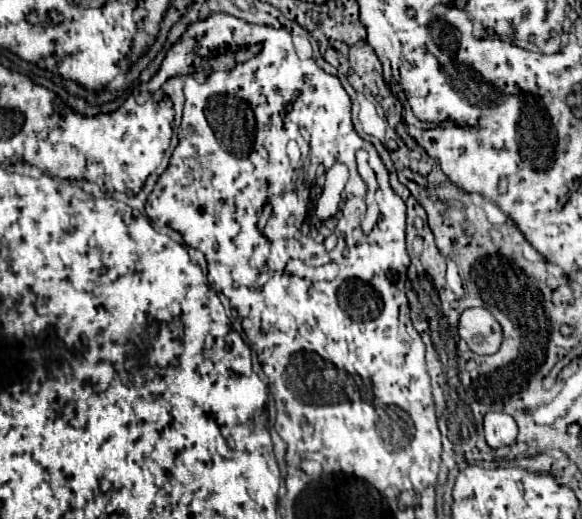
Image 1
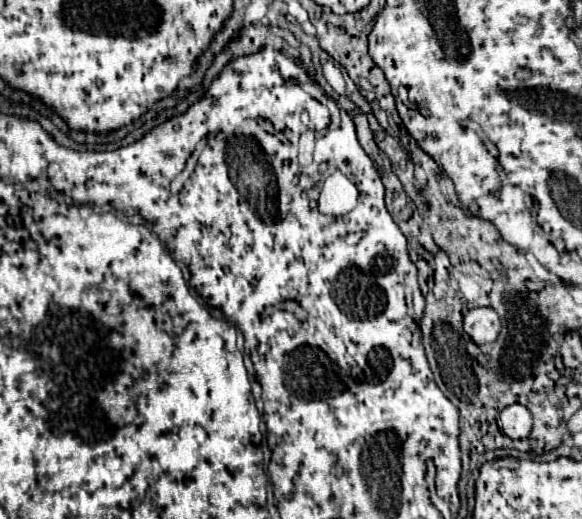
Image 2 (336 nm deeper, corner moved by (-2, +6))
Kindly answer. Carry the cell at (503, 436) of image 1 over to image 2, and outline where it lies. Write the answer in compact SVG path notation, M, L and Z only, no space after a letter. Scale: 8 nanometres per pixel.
M508 405L506 409L502 409L502 413L498 415L498 427L510 437L510 439L526 439L530 435L532 429L532 415L530 411L520 405Z

